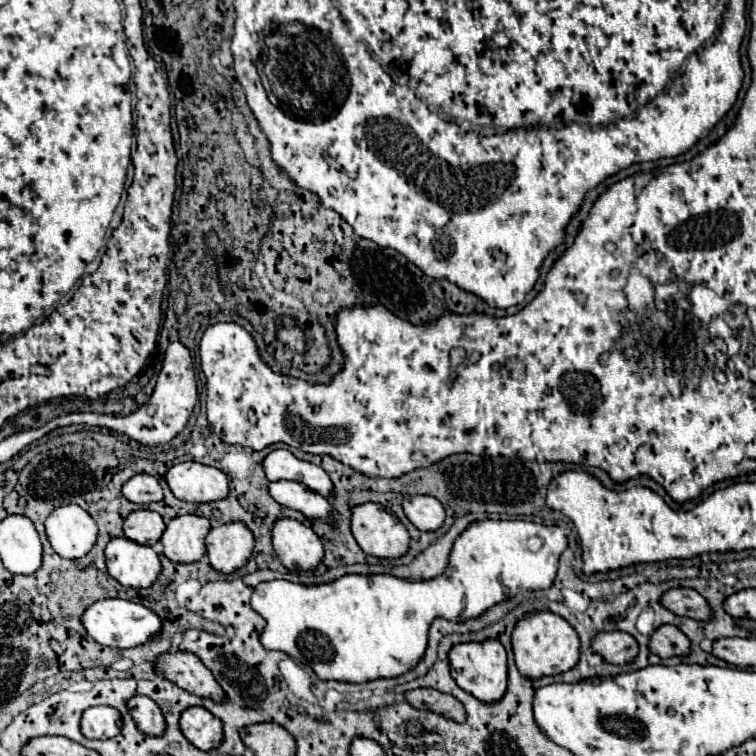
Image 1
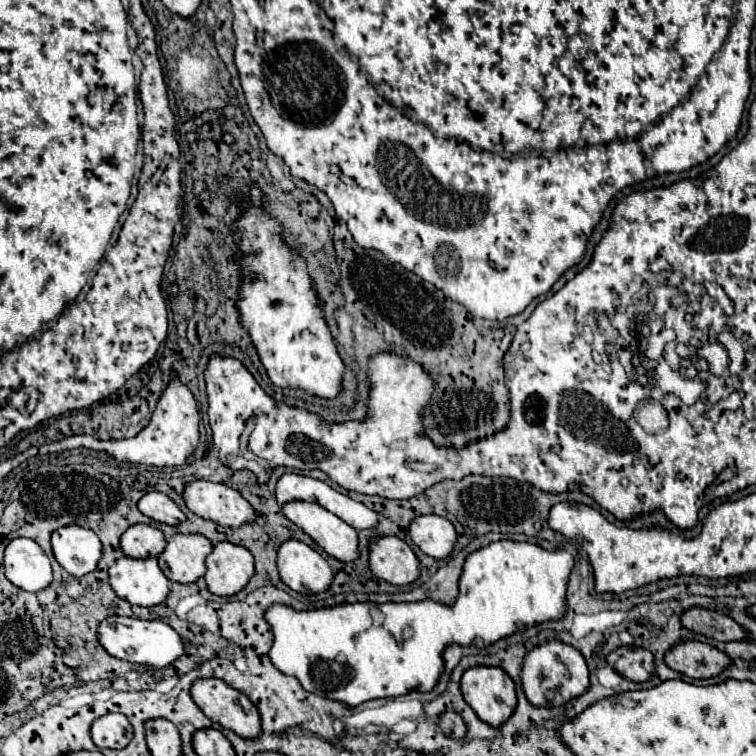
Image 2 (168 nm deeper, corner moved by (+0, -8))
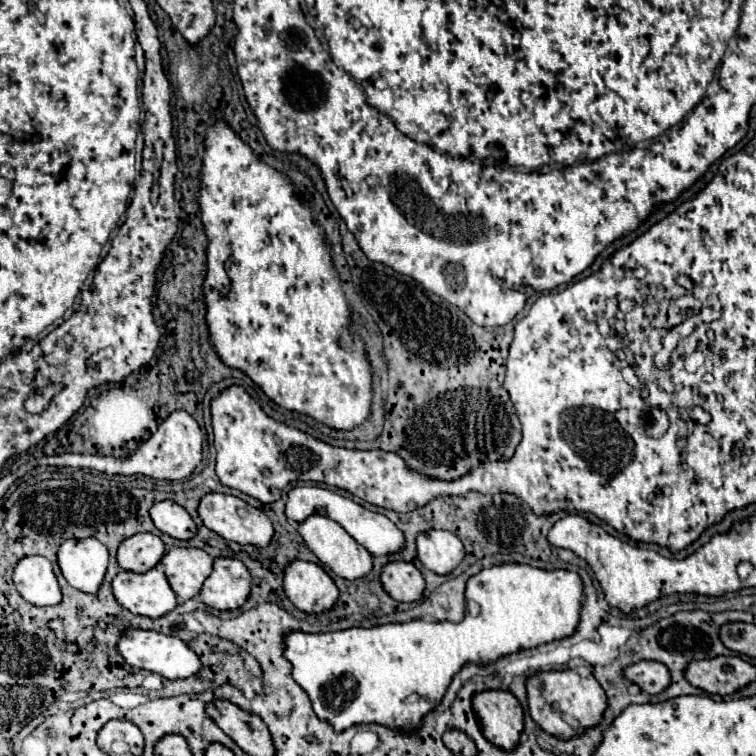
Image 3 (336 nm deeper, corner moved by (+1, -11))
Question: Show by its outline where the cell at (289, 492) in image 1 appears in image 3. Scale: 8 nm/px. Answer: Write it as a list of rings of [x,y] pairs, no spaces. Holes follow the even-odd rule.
[[[309,516],[305,522],[299,524],[299,534],[303,536],[307,548],[329,568],[333,570],[337,576],[345,578],[345,580],[357,580],[363,578],[365,574],[371,572],[373,568],[373,556],[361,546],[357,544],[357,540],[353,540],[337,522],[325,518],[325,516]]]

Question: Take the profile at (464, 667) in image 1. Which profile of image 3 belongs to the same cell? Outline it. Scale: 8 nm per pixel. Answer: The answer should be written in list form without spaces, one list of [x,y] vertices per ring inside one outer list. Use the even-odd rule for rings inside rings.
[[[493,690],[493,692],[481,692],[473,696],[473,710],[481,722],[483,736],[495,744],[501,750],[513,750],[519,744],[519,738],[523,734],[523,708],[517,702],[517,698],[509,690]]]

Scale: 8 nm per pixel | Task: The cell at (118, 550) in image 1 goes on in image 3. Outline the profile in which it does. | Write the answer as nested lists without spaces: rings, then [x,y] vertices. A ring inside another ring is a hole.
[[[161,566],[145,574],[119,572],[113,580],[113,592],[125,610],[147,618],[161,618],[177,606],[177,596],[173,596]]]

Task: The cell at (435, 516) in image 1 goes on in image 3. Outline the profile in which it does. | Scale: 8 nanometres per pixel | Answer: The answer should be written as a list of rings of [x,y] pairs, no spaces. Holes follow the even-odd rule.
[[[429,530],[419,534],[417,552],[423,566],[439,576],[451,574],[465,558],[465,548],[453,532]]]

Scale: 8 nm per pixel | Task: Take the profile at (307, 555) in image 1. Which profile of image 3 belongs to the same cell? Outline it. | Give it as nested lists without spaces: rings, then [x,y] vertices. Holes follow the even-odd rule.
[[[295,560],[285,568],[283,588],[295,608],[307,614],[327,612],[339,598],[339,590],[331,576],[321,566],[303,560]]]

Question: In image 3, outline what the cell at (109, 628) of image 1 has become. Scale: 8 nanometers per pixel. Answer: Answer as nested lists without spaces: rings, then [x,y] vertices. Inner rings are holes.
[[[127,630],[119,642],[119,654],[127,660],[127,664],[147,672],[155,672],[167,680],[183,680],[195,676],[201,670],[199,656],[181,638],[165,636],[153,630]]]

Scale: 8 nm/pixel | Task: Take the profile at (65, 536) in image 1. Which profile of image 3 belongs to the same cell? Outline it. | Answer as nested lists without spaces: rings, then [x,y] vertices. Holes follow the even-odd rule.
[[[95,538],[67,540],[61,544],[59,568],[65,580],[87,594],[95,594],[107,572],[107,548]]]

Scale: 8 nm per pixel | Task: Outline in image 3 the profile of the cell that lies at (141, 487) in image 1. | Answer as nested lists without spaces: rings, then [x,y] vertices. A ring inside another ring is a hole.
[[[171,500],[165,502],[157,502],[151,508],[151,518],[155,522],[155,526],[171,536],[171,538],[179,538],[179,540],[191,540],[197,534],[197,524],[193,522],[193,518],[187,514],[187,510]]]

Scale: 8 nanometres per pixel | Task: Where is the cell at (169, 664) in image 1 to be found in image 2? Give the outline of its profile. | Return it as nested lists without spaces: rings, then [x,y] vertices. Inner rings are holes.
[[[214,677],[194,681],[190,693],[192,701],[212,721],[220,723],[226,729],[232,729],[244,739],[260,735],[260,715],[244,693],[228,687],[224,681]]]

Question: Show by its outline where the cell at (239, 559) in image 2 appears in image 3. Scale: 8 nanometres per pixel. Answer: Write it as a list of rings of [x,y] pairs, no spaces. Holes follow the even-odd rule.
[[[217,558],[211,576],[203,582],[201,600],[215,610],[235,610],[251,592],[251,576],[239,560]]]

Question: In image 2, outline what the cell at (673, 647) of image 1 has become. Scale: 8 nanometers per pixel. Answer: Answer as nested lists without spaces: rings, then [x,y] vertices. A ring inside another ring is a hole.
[[[686,639],[666,651],[664,663],[670,669],[684,673],[692,679],[706,679],[718,675],[724,667],[728,667],[730,659],[726,657],[726,653],[708,643]]]

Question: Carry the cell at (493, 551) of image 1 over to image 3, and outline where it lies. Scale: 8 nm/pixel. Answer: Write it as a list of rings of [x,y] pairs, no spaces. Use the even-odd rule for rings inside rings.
[[[501,564],[481,570],[467,582],[467,600],[477,602],[479,614],[465,614],[461,622],[411,620],[375,628],[349,628],[329,634],[291,632],[285,638],[285,656],[293,664],[293,680],[309,694],[315,714],[339,734],[357,724],[381,724],[397,732],[417,732],[423,716],[441,702],[451,678],[465,666],[491,664],[507,654],[537,648],[571,636],[579,626],[585,600],[583,582],[575,572],[539,570],[527,564]]]

